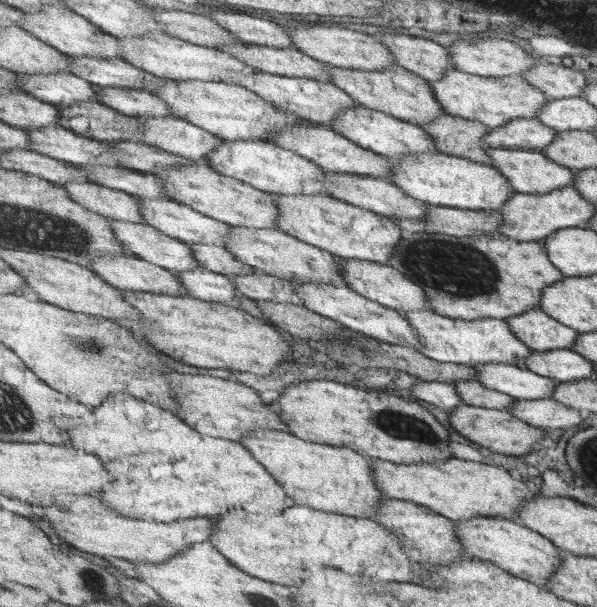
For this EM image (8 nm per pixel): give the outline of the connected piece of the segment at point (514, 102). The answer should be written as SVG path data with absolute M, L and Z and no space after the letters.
M451 69L444 79L430 81L438 102L447 114L468 120L477 120L490 128L501 127L515 118L533 118L549 97L521 76L483 77Z

